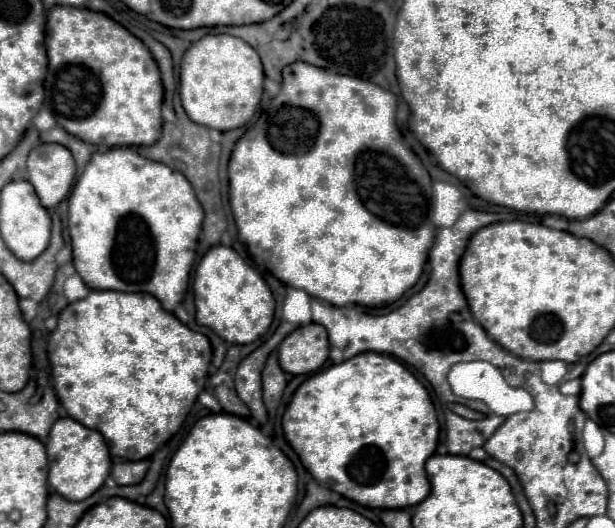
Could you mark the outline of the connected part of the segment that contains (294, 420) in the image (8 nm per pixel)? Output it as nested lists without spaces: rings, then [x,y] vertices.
[[[365,352],[335,364],[307,378],[293,394],[283,414],[283,432],[301,464],[313,478],[369,508],[411,508],[423,502],[429,492],[425,460],[437,448],[439,422],[425,386],[395,358],[377,352]]]

